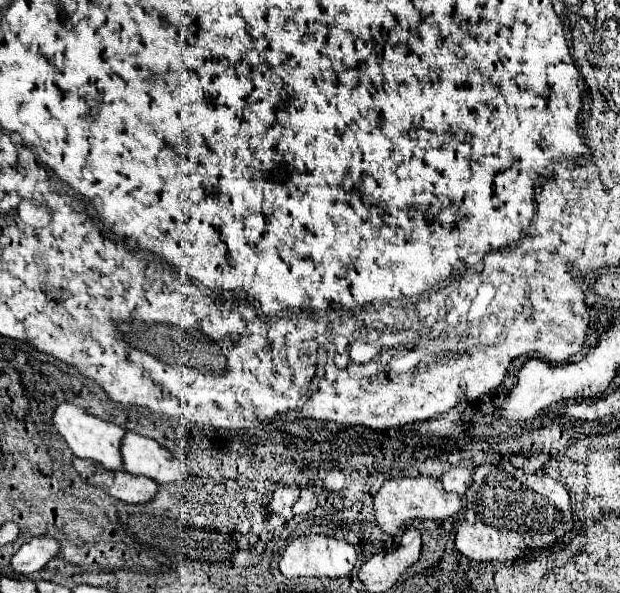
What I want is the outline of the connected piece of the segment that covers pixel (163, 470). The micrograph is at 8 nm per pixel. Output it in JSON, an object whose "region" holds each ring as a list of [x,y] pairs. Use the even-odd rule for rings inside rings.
{"region":[[[127,431],[121,441],[121,455],[125,471],[133,475],[149,477],[159,485],[175,483],[177,479],[181,479],[183,465],[155,439]]]}

